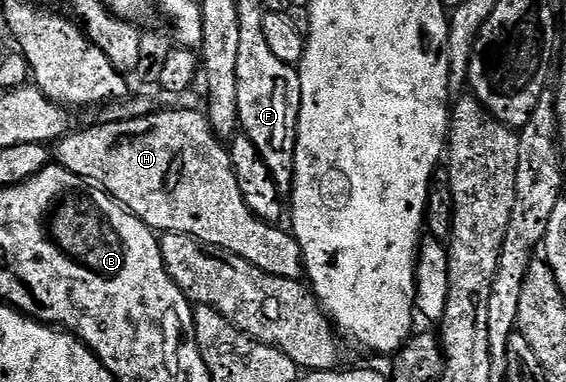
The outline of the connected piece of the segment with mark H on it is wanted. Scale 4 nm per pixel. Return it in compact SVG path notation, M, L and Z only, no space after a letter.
M158 110L144 118L130 118L124 122L100 121L99 126L87 126L76 134L68 132L54 143L54 161L110 194L119 205L156 232L188 234L208 248L241 256L241 260L261 268L261 272L300 281L305 274L303 253L294 234L261 221L245 204L241 188L237 188L237 176L233 172L228 147L211 131L206 117L195 110Z

